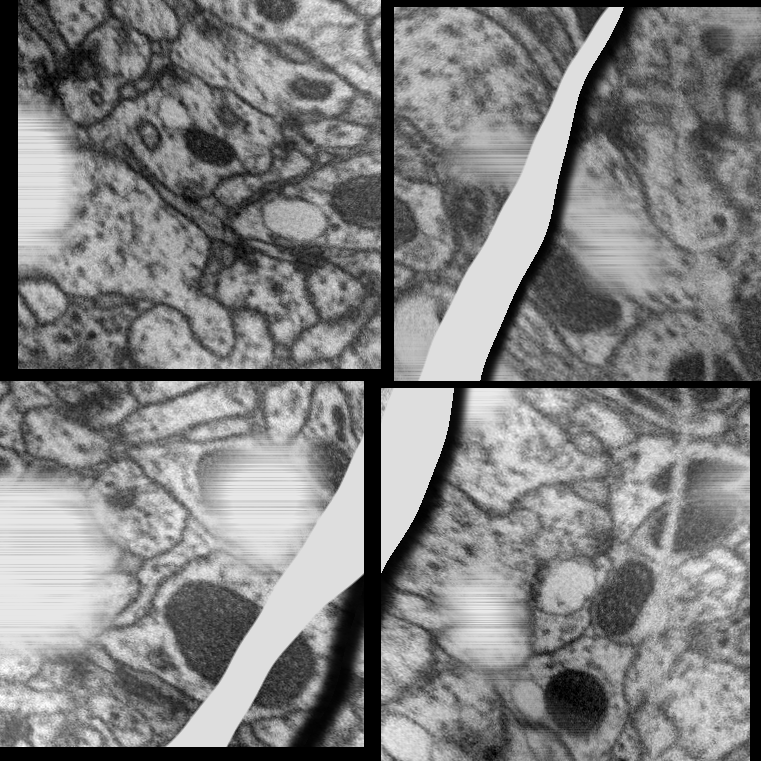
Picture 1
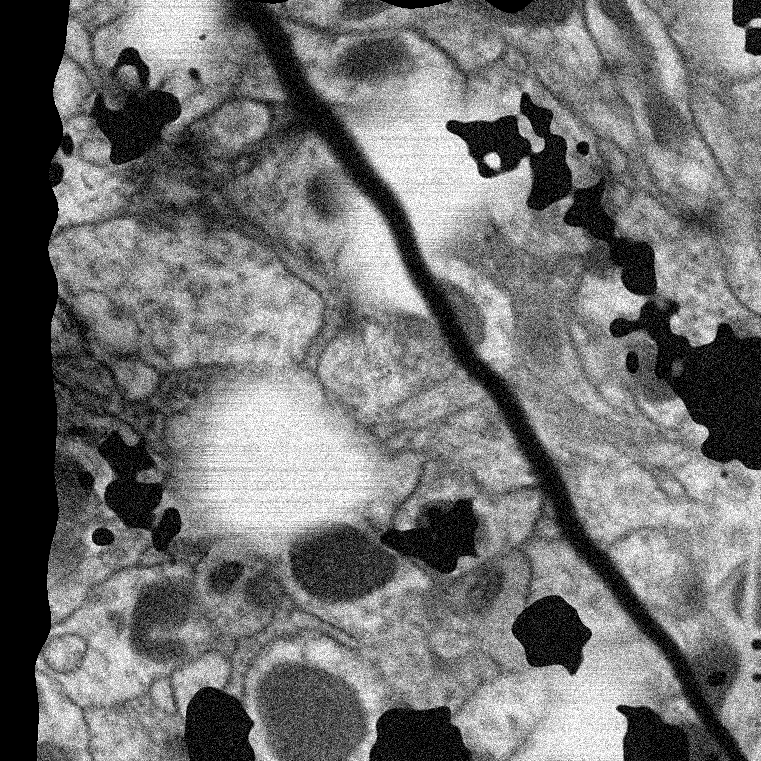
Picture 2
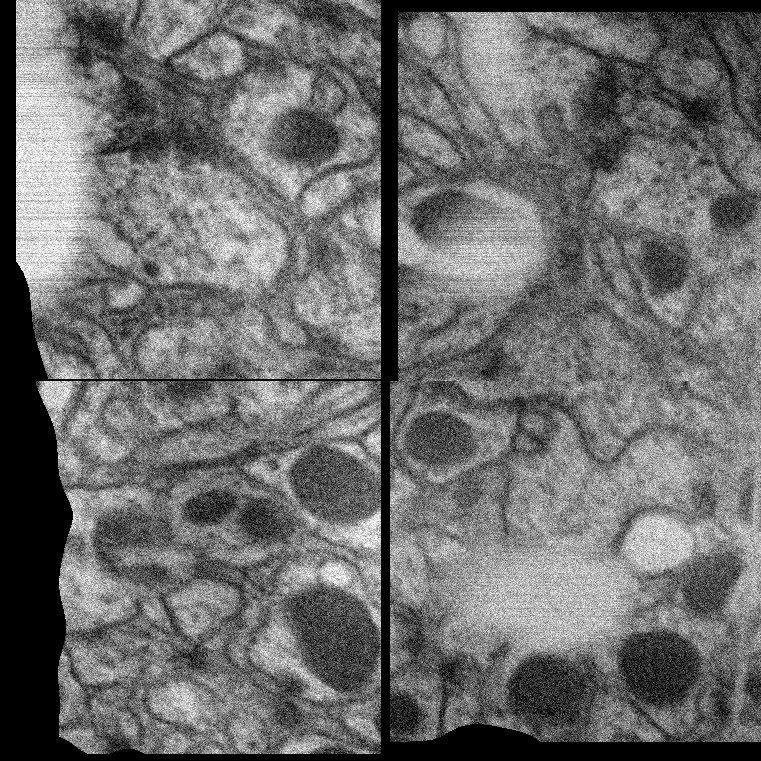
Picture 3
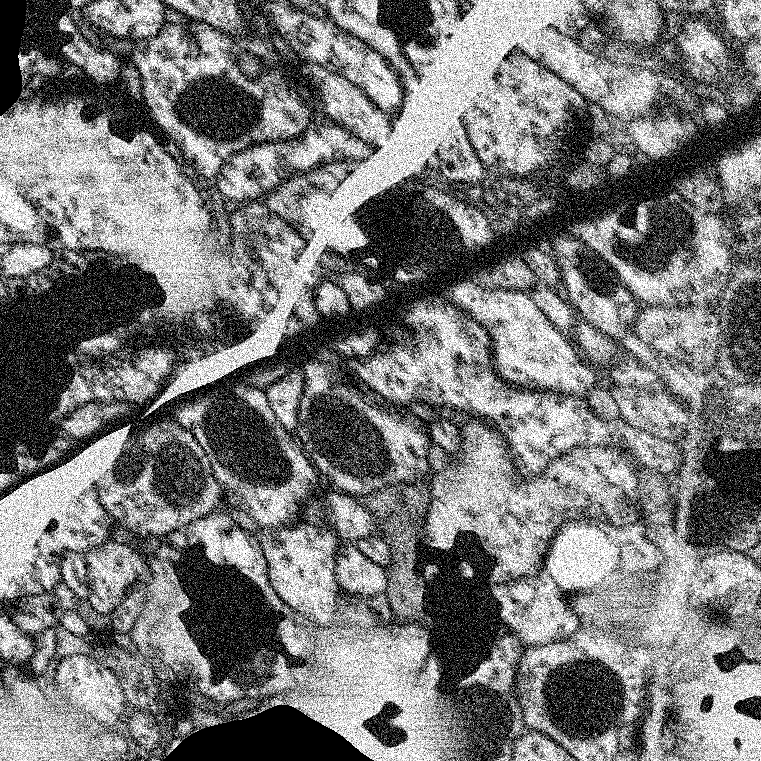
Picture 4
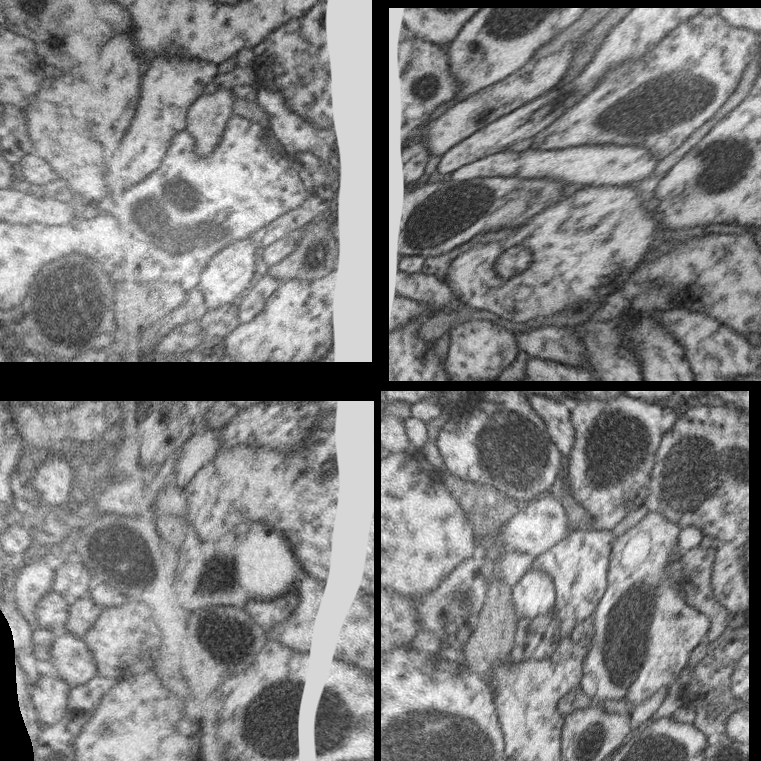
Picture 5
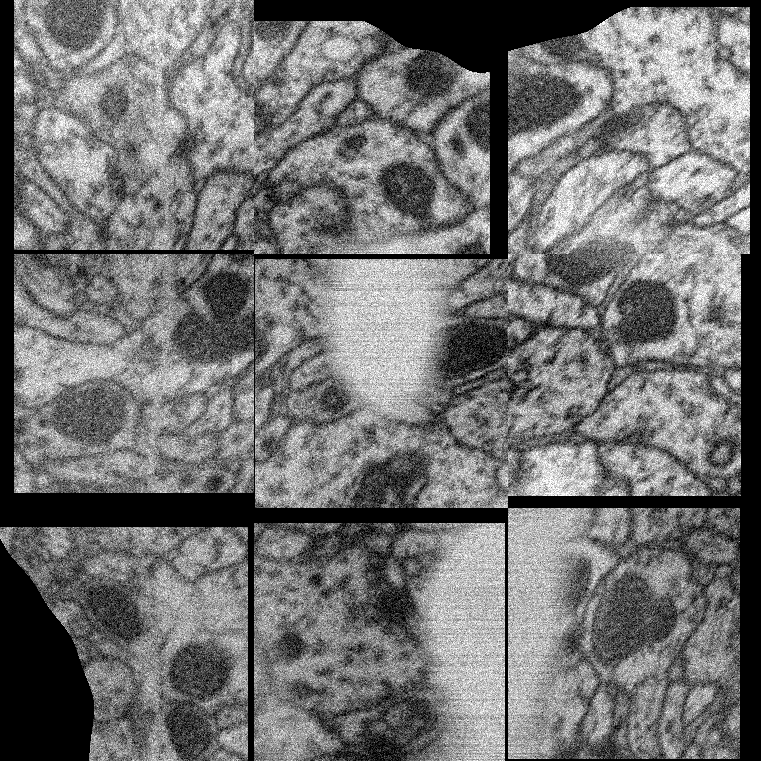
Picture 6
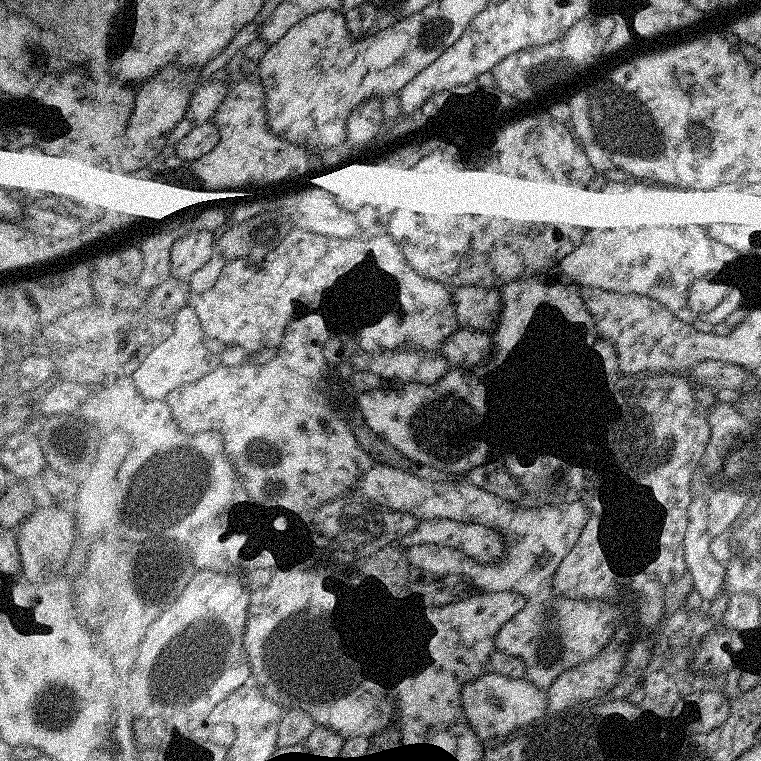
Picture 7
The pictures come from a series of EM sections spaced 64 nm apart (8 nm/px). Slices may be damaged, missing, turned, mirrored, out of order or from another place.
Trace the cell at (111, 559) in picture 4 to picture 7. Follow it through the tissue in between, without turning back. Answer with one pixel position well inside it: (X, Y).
(707, 573)

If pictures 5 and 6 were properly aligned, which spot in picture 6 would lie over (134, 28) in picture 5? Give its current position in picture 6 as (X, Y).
(195, 136)

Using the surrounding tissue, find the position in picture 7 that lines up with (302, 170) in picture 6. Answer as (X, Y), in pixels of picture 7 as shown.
(301, 6)

